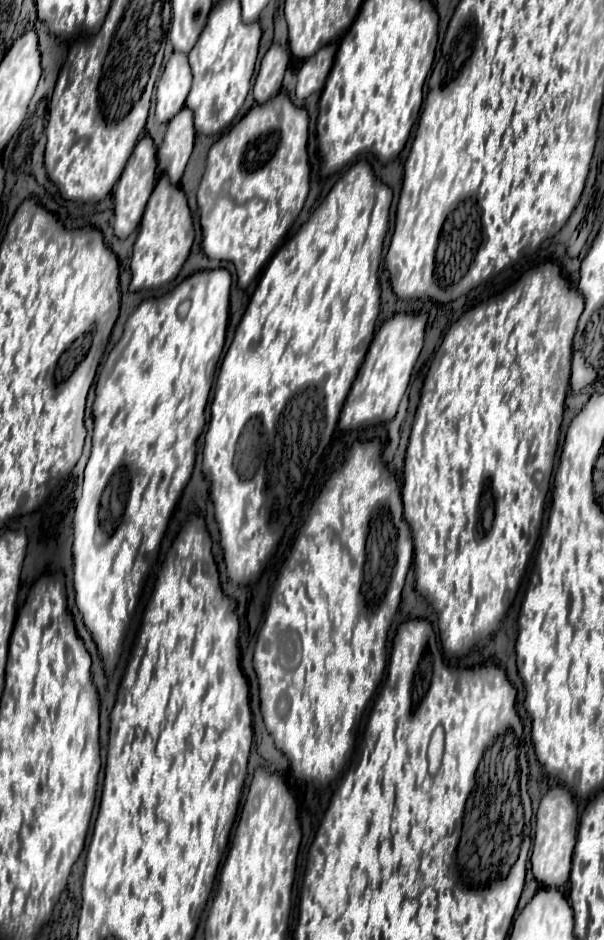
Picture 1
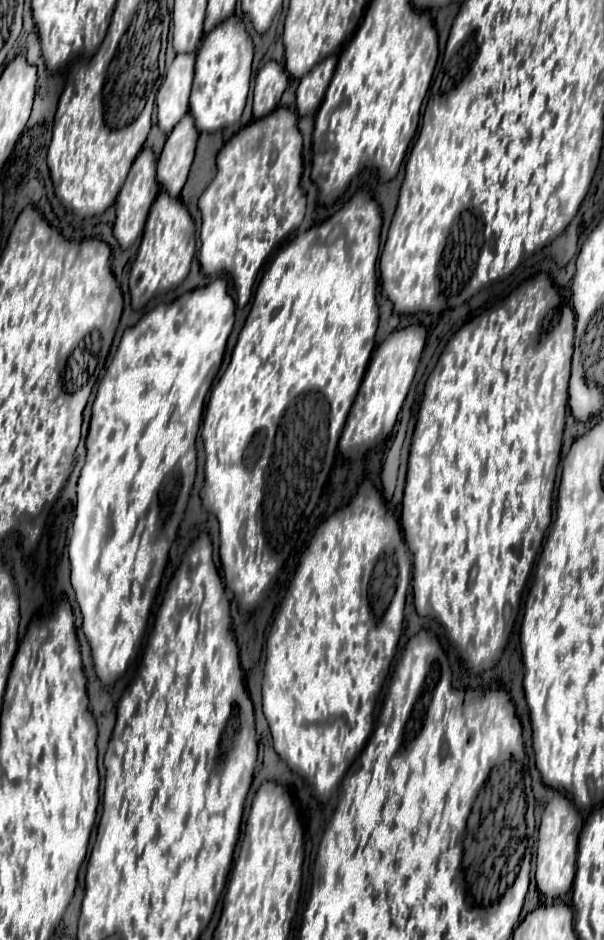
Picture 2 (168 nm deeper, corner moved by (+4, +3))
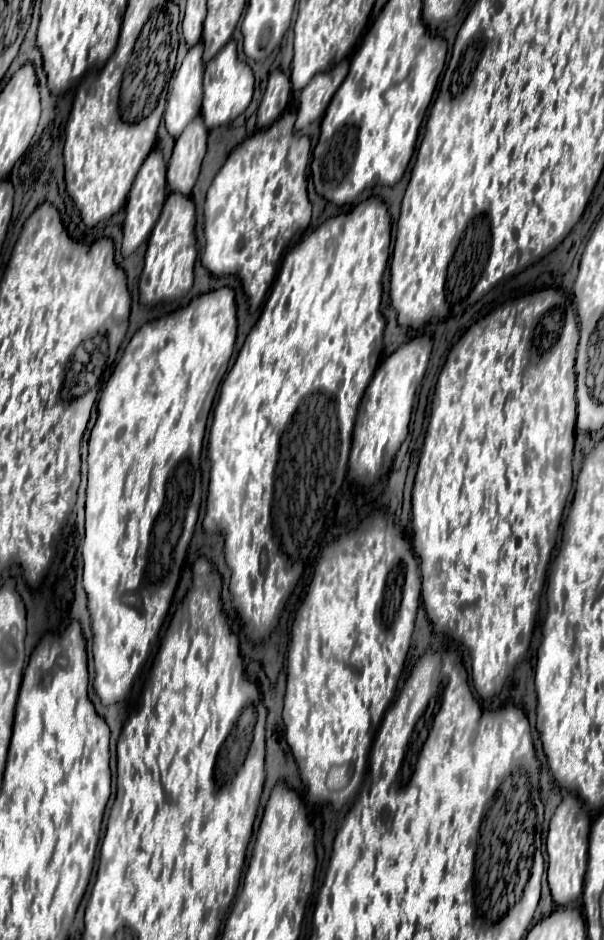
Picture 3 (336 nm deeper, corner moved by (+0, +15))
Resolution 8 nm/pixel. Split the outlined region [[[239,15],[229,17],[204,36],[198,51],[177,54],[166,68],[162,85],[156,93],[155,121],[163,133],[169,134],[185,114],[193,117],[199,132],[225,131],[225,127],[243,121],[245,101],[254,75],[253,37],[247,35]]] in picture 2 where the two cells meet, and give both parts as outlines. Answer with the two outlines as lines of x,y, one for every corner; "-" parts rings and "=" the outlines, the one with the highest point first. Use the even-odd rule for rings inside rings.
239,15
229,17
217,25
213,31
204,36
198,51
196,51
196,63
194,68
194,81
190,94
190,108
188,114
193,117
195,126
199,132
214,133
218,130
225,131
225,127
237,123
239,119
243,121
243,110
245,109
245,101
249,95
250,83
254,75
254,69
251,72
253,64
253,37
247,35
243,21
239,21
=
196,52
177,54
166,68
162,85
156,93
155,121
169,134
190,108

